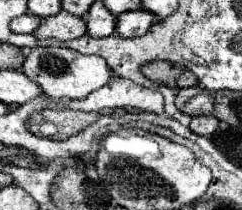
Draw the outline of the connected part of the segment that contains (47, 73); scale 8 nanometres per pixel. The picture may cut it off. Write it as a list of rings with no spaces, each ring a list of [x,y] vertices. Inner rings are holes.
[[[34,47],[22,65],[22,73],[26,73],[34,83],[42,87],[42,91],[54,99],[68,97],[68,99],[82,99],[94,89],[104,87],[112,77],[112,69],[102,57],[96,55],[82,55],[68,47]]]

